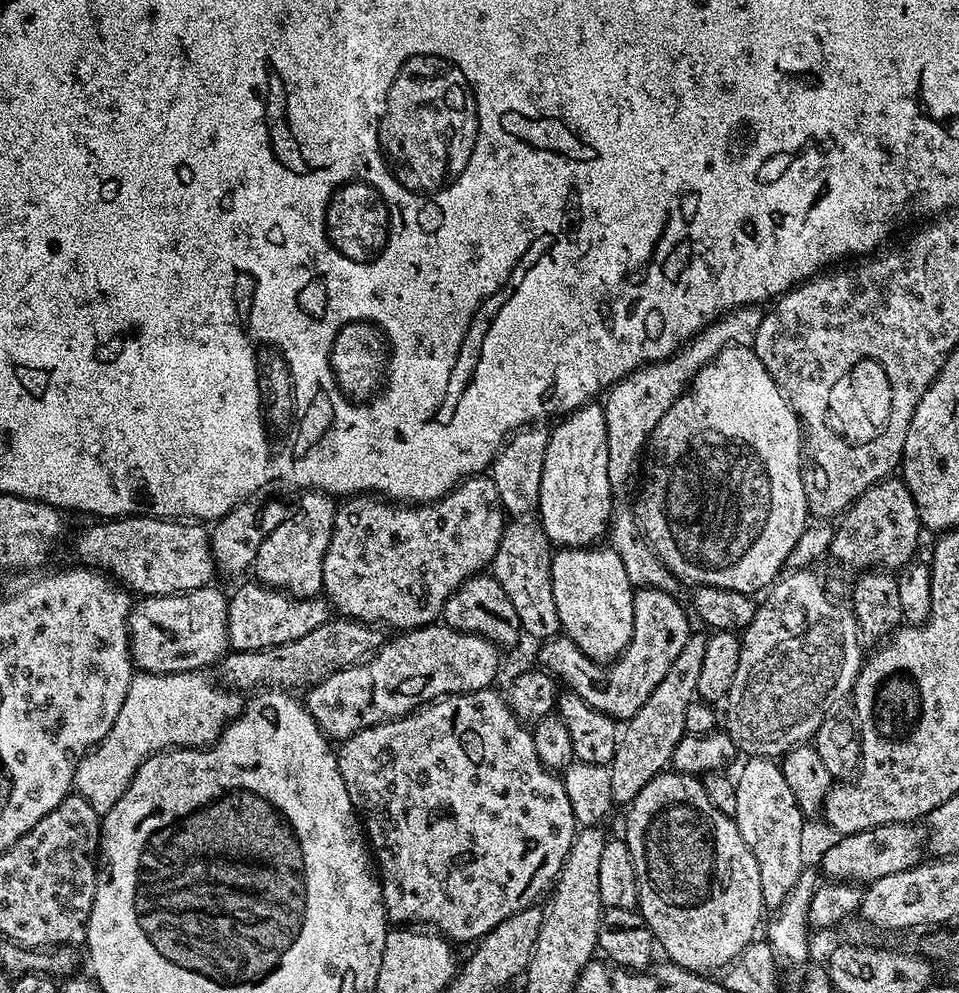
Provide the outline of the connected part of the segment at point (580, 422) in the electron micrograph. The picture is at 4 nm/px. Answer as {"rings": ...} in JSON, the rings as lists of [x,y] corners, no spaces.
{"rings":[[[589,402],[567,413],[564,420],[548,433],[546,446],[546,462],[542,462],[542,490],[538,519],[544,527],[549,541],[556,546],[592,546],[599,536],[607,533],[612,522],[614,497],[610,486],[610,474],[606,470],[608,455],[606,454],[606,418],[604,409],[599,403]]]}

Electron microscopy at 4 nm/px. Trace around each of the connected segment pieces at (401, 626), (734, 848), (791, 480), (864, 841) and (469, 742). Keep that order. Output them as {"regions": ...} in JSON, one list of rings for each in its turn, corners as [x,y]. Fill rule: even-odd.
{"regions":[[[[477,474],[474,476],[469,476],[468,479],[460,481],[456,487],[451,488],[450,491],[446,493],[446,495],[440,497],[439,500],[434,500],[431,502],[389,502],[384,498],[377,498],[372,494],[352,494],[347,498],[341,499],[339,503],[336,505],[336,513],[334,514],[334,530],[332,531],[332,537],[330,538],[330,546],[326,550],[326,558],[324,559],[324,565],[322,566],[322,578],[324,579],[324,586],[322,589],[323,595],[326,597],[329,605],[333,609],[336,608],[341,617],[351,618],[353,620],[362,620],[365,622],[375,622],[377,625],[385,626],[384,624],[389,624],[390,627],[396,628],[392,630],[411,630],[414,628],[423,628],[425,624],[431,624],[433,622],[439,621],[441,619],[444,607],[446,606],[446,602],[450,598],[450,594],[454,594],[454,590],[458,590],[458,586],[464,583],[465,580],[470,576],[474,576],[477,573],[483,573],[485,569],[489,567],[492,563],[492,559],[494,558],[494,554],[498,550],[498,542],[502,538],[502,534],[504,533],[504,525],[506,523],[506,513],[504,511],[504,507],[502,506],[502,502],[498,498],[498,486],[494,486],[494,482],[492,481],[491,475],[488,474]]],[[[665,770],[659,776],[655,776],[650,782],[646,782],[646,786],[642,786],[642,790],[632,799],[632,803],[627,805],[626,812],[628,812],[628,817],[624,820],[622,839],[632,851],[636,877],[640,879],[638,912],[642,917],[643,923],[653,932],[655,943],[661,949],[664,947],[664,952],[668,955],[665,957],[671,963],[683,968],[689,968],[692,972],[712,974],[715,973],[712,972],[715,968],[716,971],[723,969],[724,965],[729,964],[734,957],[742,954],[742,950],[751,940],[757,939],[758,932],[756,932],[756,927],[760,924],[760,915],[765,915],[766,912],[764,899],[762,898],[762,878],[758,878],[758,862],[754,858],[750,846],[746,846],[735,819],[722,814],[722,810],[718,810],[718,806],[714,806],[714,802],[710,802],[710,798],[704,789],[703,779],[687,772],[675,770]]],[[[733,344],[720,351],[713,360],[704,365],[692,383],[688,385],[674,406],[662,414],[662,418],[652,430],[650,450],[652,446],[652,481],[644,488],[644,497],[638,507],[638,519],[652,549],[660,555],[660,561],[671,568],[673,574],[681,581],[689,580],[689,585],[708,585],[749,594],[767,589],[781,575],[787,562],[787,556],[794,549],[799,536],[810,523],[808,499],[804,489],[804,473],[802,471],[802,425],[800,418],[788,402],[788,397],[780,391],[774,378],[766,370],[764,363],[758,358],[755,347]]],[[[915,823],[883,824],[861,832],[849,832],[836,838],[821,858],[818,868],[836,882],[871,882],[886,874],[896,874],[921,863],[920,851],[926,848],[926,832]]],[[[491,687],[479,688],[476,692],[454,692],[451,696],[438,698],[438,708],[431,702],[428,710],[418,707],[418,714],[408,713],[408,722],[400,724],[394,719],[394,726],[381,726],[371,724],[355,732],[349,740],[339,745],[336,761],[338,770],[342,770],[342,782],[346,782],[346,794],[350,794],[352,804],[362,817],[362,827],[366,839],[374,853],[375,863],[378,865],[378,875],[382,881],[382,894],[384,895],[384,910],[389,921],[400,926],[408,926],[419,922],[424,926],[434,926],[435,931],[449,941],[472,940],[479,941],[498,922],[502,922],[520,908],[526,908],[537,903],[540,895],[547,893],[553,887],[554,881],[560,875],[560,867],[564,864],[566,854],[576,837],[578,825],[574,818],[574,810],[570,806],[570,798],[564,789],[563,779],[555,771],[545,768],[538,758],[538,750],[534,748],[534,738],[531,731],[512,713],[507,701],[499,691],[492,692]],[[406,738],[408,744],[402,746],[398,740]],[[404,748],[410,748],[412,754],[390,754]]]]}

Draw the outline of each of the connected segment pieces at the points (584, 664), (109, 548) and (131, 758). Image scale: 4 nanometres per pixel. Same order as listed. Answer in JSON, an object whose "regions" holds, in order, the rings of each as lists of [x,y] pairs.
{"regions":[[[[637,587],[634,592],[634,614],[636,625],[634,634],[626,646],[626,650],[611,662],[591,660],[570,639],[569,636],[557,634],[541,643],[539,663],[550,666],[551,671],[557,677],[567,681],[571,676],[596,676],[603,674],[608,676],[608,684],[612,684],[612,709],[608,715],[617,722],[627,722],[654,694],[654,686],[666,678],[666,670],[674,666],[674,658],[682,652],[682,646],[686,646],[690,629],[688,629],[688,616],[684,608],[672,597],[671,591],[663,588]]],[[[133,514],[92,523],[96,524],[82,529],[76,540],[76,552],[84,559],[81,561],[107,570],[133,593],[140,592],[136,594],[141,597],[193,592],[195,588],[211,585],[212,575],[217,575],[210,532],[203,523],[151,514]]],[[[140,672],[133,675],[126,702],[114,726],[95,748],[78,762],[72,779],[75,791],[101,814],[111,810],[126,794],[134,774],[161,750],[203,748],[220,737],[229,720],[236,719],[246,703],[239,691],[221,686],[199,672]]]]}

